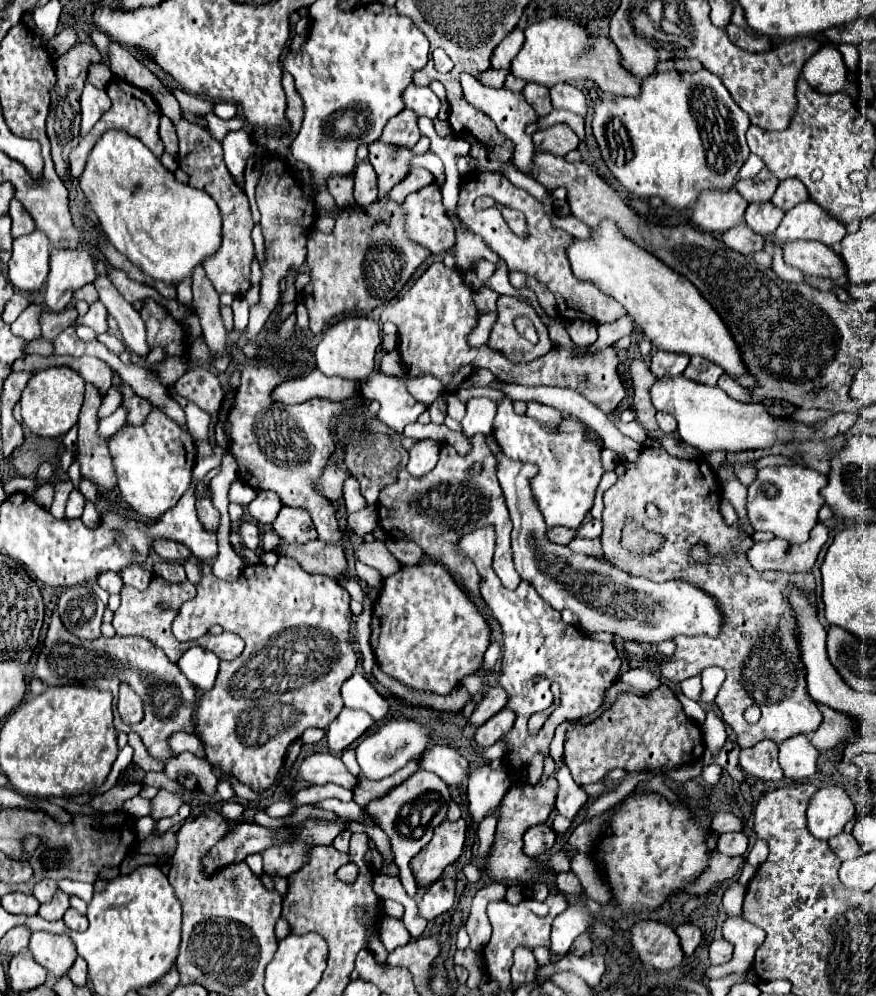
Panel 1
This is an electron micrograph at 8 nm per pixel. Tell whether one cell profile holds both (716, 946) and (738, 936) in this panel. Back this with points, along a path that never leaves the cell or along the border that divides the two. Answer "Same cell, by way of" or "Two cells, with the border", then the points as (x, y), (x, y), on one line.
Two cells, with the border (712, 965), (720, 966), (732, 960), (734, 954), (733, 944), (731, 944), (728, 940), (723, 939)

